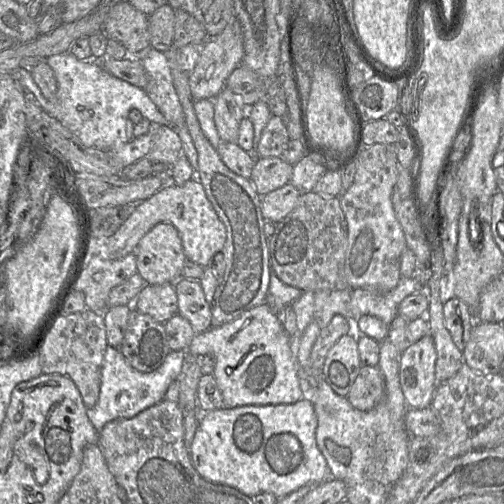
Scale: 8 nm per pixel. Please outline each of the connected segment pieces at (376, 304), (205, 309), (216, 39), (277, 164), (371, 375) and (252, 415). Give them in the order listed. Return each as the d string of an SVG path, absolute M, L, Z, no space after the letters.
M401 277L397 286L385 294L378 294L365 288L350 288L353 321L362 315L371 315L389 325L398 315L397 308L407 296L420 292L420 285L414 277Z
M179 278L174 287L177 294L178 314L189 321L195 333L212 327L211 310L199 281Z
M234 18L217 36L208 36L200 47L200 57L189 75L189 87L194 100L215 99L226 85L231 73L242 64L244 57L243 33L239 21Z
M281 157L257 158L249 179L256 191L264 196L290 183L293 166Z
M362 365L348 394L350 404L361 411L377 406L385 395L385 380L378 366Z
M301 398L292 404L222 407L199 417L190 447L193 467L207 481L233 487L246 496L269 492L278 499L305 485L331 479L316 443L314 404Z

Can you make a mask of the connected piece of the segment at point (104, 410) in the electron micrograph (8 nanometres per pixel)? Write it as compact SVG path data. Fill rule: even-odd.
M108 345L102 362L98 401L94 407L86 411L96 431L99 433L106 423L115 419L133 418L143 410L162 401L169 385L182 375L185 367L185 352L186 350L170 351L156 370L143 373L129 365L119 348Z

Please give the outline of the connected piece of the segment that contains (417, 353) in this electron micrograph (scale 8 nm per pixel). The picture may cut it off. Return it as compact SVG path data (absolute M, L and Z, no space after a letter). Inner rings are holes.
M431 335L419 339L400 355L399 378L407 406L431 406L438 385L435 379L437 351Z

